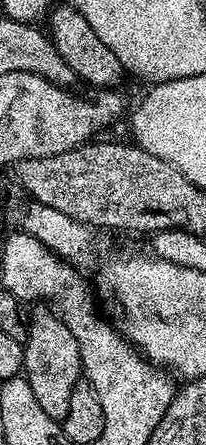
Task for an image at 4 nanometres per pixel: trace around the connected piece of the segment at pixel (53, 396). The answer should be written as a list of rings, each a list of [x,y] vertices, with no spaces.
[[[35,304],[29,310],[29,329],[27,340],[23,343],[22,373],[29,388],[33,388],[33,396],[37,396],[37,404],[41,404],[45,416],[56,420],[61,420],[69,412],[69,400],[73,397],[73,388],[81,381],[82,374],[79,373],[83,370],[83,362],[85,366],[80,335],[71,330],[74,329],[50,305]]]

